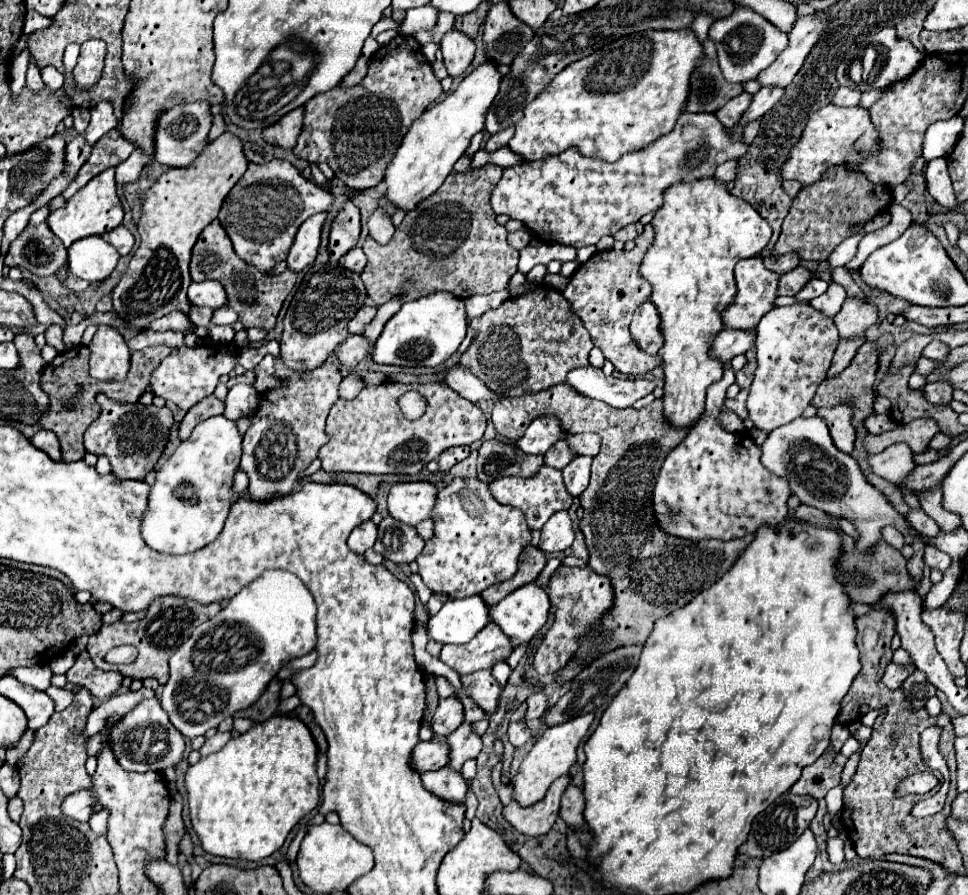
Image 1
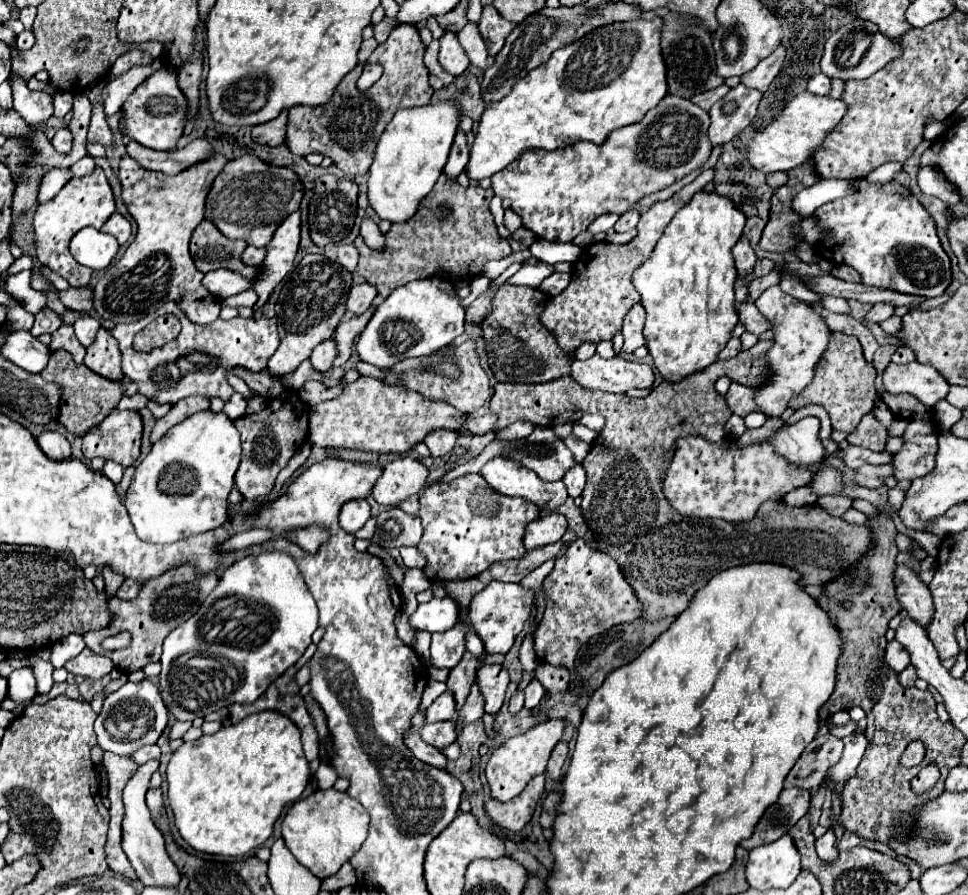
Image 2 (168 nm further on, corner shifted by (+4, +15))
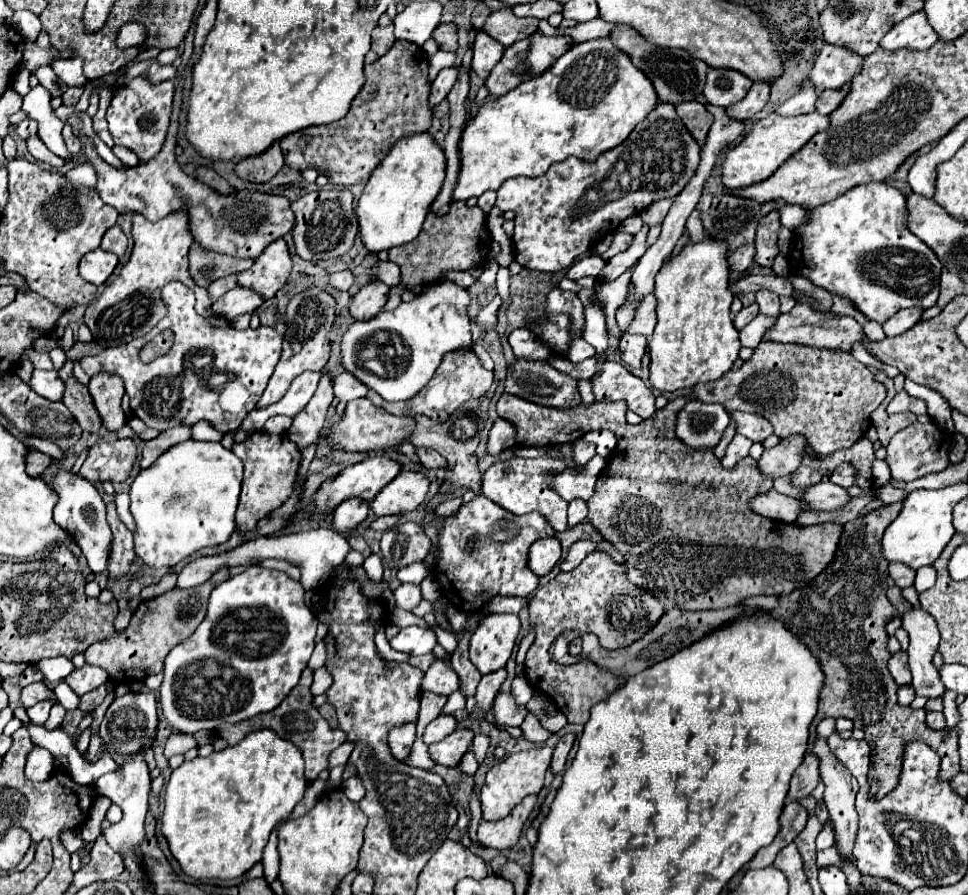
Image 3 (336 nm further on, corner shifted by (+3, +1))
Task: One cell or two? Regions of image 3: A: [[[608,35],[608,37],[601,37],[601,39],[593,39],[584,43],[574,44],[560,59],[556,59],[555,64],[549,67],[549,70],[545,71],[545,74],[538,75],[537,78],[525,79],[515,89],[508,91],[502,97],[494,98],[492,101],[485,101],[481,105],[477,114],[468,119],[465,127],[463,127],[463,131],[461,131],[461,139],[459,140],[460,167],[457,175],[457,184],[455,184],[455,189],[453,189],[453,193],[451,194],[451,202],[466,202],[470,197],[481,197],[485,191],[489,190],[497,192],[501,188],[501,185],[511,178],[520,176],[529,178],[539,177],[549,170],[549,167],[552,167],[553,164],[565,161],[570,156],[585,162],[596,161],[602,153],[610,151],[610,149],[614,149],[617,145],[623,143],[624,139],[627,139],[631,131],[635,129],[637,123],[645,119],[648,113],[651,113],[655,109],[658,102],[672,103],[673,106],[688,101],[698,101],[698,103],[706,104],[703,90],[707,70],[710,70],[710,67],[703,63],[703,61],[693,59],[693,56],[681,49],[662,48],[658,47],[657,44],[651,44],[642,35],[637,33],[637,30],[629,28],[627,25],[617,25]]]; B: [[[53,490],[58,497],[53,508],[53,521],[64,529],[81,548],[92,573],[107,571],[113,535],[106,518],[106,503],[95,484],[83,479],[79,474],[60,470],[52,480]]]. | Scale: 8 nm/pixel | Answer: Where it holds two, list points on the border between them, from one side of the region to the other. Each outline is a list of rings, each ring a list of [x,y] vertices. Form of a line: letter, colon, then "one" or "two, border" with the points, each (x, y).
A: two, border (608, 37), (648, 79), (654, 88), (658, 101)
B: one

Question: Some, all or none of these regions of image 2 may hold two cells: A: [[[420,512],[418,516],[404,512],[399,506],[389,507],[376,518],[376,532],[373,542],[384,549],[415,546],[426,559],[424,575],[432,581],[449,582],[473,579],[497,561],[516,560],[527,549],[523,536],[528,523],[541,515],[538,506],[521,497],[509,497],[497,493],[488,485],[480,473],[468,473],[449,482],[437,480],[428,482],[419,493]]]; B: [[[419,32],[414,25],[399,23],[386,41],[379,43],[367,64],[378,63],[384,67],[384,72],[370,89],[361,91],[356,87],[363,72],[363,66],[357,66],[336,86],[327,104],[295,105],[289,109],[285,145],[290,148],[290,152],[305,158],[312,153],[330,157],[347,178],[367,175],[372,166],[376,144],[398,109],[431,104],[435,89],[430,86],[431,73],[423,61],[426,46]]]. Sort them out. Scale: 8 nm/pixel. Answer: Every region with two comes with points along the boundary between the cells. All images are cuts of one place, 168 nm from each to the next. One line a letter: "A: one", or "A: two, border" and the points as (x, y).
A: two, border (418, 516), (422, 526), (422, 535), (415, 545)
B: one

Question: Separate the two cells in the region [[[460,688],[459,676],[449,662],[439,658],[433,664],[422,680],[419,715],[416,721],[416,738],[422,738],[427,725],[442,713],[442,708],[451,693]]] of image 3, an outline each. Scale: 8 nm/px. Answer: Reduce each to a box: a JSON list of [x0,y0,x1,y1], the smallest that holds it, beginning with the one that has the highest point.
[[422,658,460,697],[416,690,447,738]]

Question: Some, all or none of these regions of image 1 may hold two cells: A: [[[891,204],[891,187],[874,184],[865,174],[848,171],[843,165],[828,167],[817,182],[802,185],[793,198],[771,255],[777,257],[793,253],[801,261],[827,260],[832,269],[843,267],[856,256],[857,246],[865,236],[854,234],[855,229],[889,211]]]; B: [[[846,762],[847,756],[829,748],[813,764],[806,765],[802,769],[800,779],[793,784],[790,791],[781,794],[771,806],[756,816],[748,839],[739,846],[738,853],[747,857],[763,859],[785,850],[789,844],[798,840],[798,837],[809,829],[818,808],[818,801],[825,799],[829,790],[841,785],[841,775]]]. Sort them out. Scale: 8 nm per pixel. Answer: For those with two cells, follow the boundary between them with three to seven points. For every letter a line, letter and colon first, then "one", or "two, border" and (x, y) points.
A: two, border (853, 234), (846, 237), (831, 252), (827, 260)
B: two, border (788, 791), (796, 795), (809, 795), (817, 801)

